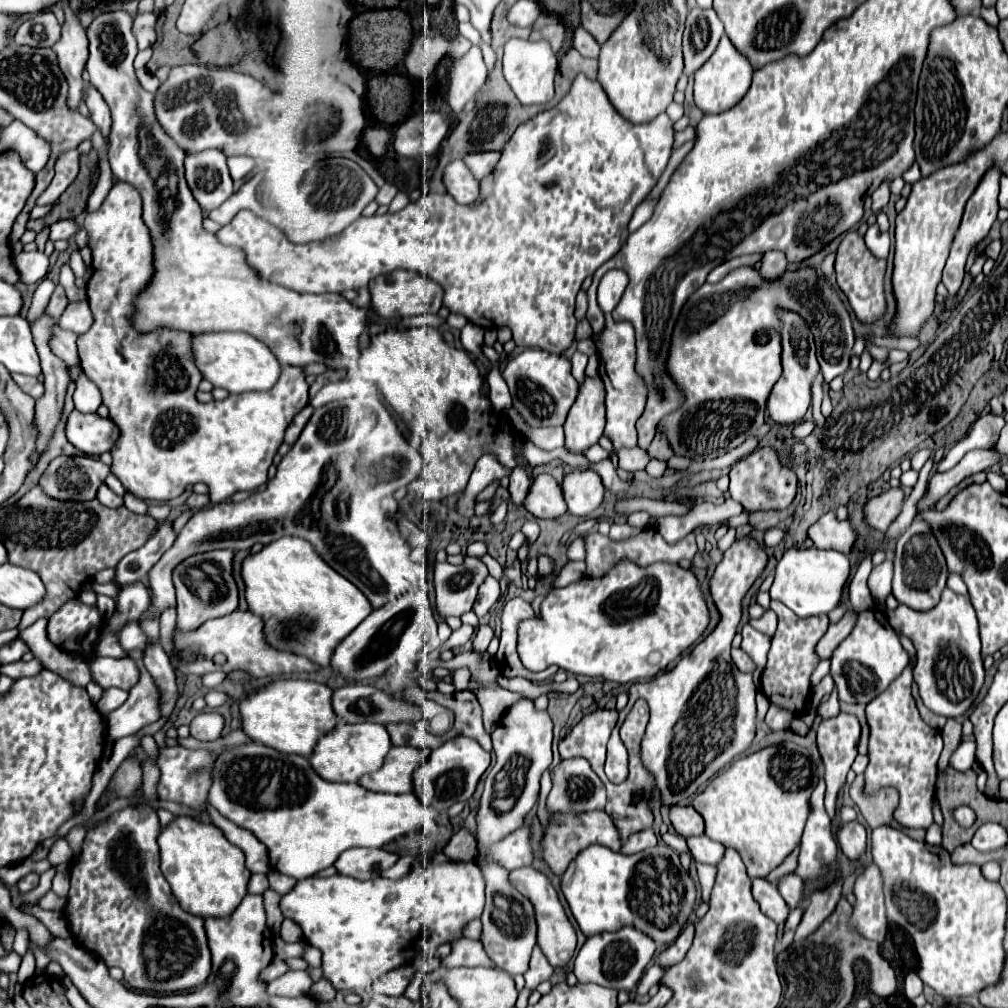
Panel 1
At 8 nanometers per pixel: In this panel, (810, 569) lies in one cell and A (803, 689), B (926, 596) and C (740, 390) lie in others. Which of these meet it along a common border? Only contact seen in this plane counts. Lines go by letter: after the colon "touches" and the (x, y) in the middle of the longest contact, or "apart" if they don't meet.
A: touches (795, 612)
B: apart
C: apart

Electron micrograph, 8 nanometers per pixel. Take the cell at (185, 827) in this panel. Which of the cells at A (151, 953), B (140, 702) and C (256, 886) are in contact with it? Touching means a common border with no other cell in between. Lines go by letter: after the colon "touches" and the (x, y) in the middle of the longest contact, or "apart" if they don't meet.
A: touches (168, 882)
B: apart
C: touches (247, 884)

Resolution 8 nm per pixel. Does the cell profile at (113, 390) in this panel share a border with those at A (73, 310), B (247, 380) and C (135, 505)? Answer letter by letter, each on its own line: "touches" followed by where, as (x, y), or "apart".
A: touches (92, 317)
B: touches (194, 358)
C: touches (137, 497)

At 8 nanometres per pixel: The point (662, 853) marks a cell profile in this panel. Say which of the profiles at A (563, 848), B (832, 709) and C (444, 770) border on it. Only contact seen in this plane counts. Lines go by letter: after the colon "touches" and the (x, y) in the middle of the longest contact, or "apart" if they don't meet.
A: touches (586, 848)
B: apart
C: apart

